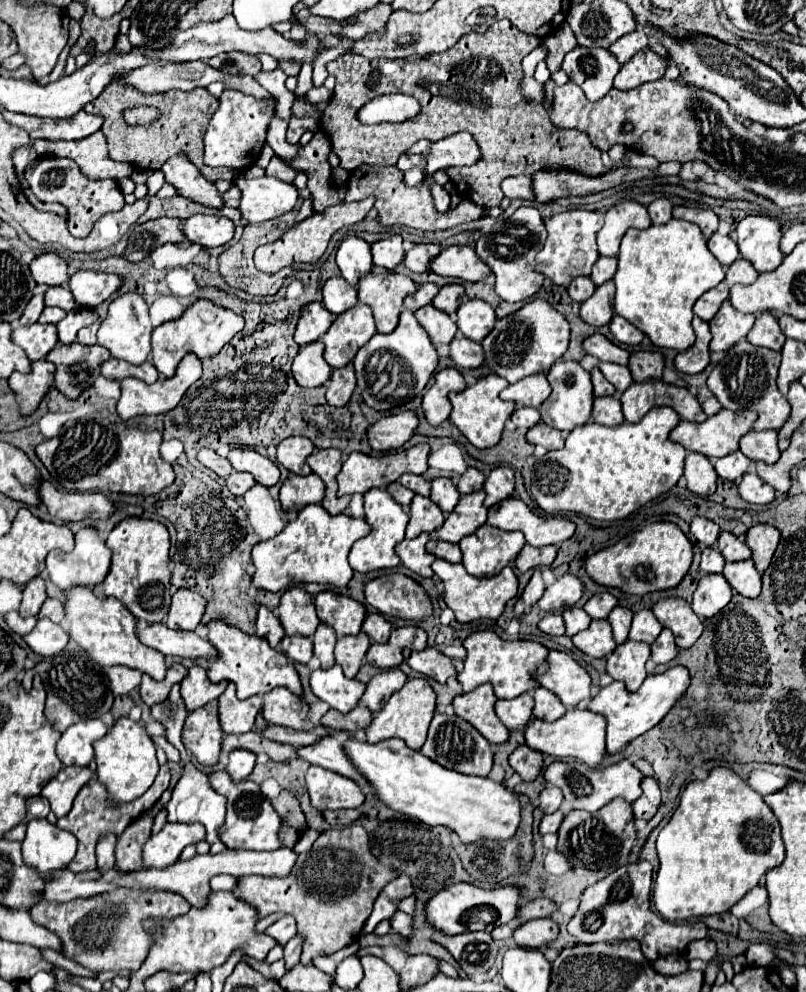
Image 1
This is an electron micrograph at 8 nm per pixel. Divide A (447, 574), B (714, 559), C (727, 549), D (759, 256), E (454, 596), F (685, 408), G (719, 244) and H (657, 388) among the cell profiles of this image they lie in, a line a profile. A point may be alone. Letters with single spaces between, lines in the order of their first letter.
A E
B
C
D
F H
G

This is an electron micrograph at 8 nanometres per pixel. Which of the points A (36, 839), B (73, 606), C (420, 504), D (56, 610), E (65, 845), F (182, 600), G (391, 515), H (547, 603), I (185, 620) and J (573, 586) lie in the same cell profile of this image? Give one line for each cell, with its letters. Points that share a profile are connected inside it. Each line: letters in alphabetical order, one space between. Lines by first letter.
A E
B
C
D
F I
G
H J

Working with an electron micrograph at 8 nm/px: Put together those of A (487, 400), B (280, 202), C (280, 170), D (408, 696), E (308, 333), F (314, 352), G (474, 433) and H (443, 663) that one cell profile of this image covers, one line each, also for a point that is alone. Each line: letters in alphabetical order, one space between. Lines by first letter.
A G
B
C
D
E
F
H

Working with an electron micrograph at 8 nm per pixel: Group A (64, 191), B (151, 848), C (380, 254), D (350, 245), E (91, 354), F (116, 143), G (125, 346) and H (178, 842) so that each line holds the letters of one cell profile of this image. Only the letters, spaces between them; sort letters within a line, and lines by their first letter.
A
B H
C
D
E
F
G

